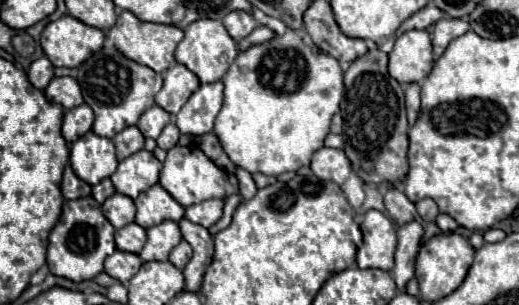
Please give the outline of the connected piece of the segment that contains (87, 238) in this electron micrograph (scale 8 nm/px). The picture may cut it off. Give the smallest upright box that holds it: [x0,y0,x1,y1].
[47,197,115,283]

